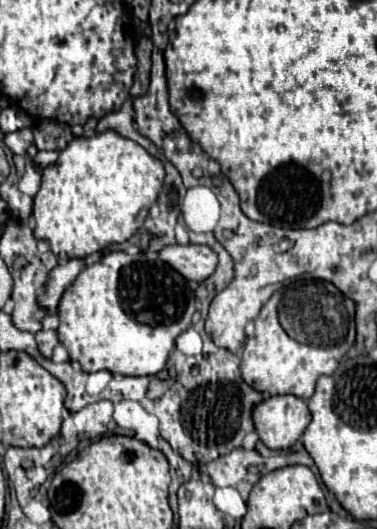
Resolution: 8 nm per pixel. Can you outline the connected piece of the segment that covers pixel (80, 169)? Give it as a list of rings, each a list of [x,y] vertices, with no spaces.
[[[115,131],[97,133],[91,139],[75,137],[61,153],[55,165],[43,169],[41,189],[35,195],[35,239],[47,241],[57,257],[87,257],[93,251],[105,249],[115,243],[127,241],[149,215],[151,205],[157,201],[165,177],[163,163],[151,157],[141,145],[117,135]]]

